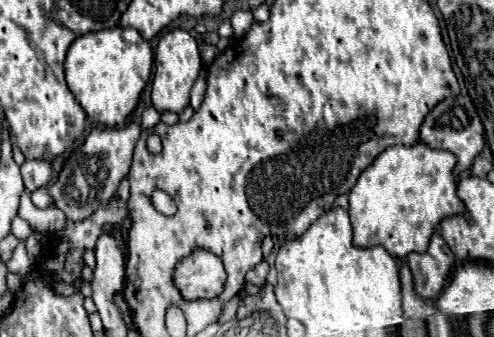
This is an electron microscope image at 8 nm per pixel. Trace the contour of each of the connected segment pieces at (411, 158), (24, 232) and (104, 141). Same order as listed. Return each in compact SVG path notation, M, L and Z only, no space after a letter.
M416 143L412 147L394 145L380 153L380 157L376 157L376 161L360 175L348 195L354 245L382 245L396 259L404 259L412 251L424 253L436 225L444 217L468 213L456 193L458 179L454 175L454 167L454 153L432 149L424 143Z
M16 217L12 221L12 233L18 237L18 239L26 239L32 235L32 227L22 219L22 217Z
M130 123L122 128L94 129L86 137L84 145L80 145L68 157L56 183L48 187L54 199L54 205L62 209L68 219L80 221L80 219L90 217L98 209L100 203L110 201L116 195L122 179L126 179L126 175L130 173L134 147L136 147L136 141L140 139L140 133L142 133L142 127L136 123Z

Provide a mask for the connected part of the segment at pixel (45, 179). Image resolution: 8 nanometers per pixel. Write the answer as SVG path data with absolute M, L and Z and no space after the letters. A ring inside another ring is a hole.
M24 161L24 165L20 167L20 173L26 189L36 191L38 187L44 187L52 181L54 167L50 161Z

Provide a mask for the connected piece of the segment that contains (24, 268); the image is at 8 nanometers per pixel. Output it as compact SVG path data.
M20 241L20 243L18 243L18 247L14 249L12 259L10 259L6 265L8 265L8 271L10 271L10 273L24 275L24 277L32 271L32 261L30 261L30 259L28 259L28 255L26 255L24 241Z

